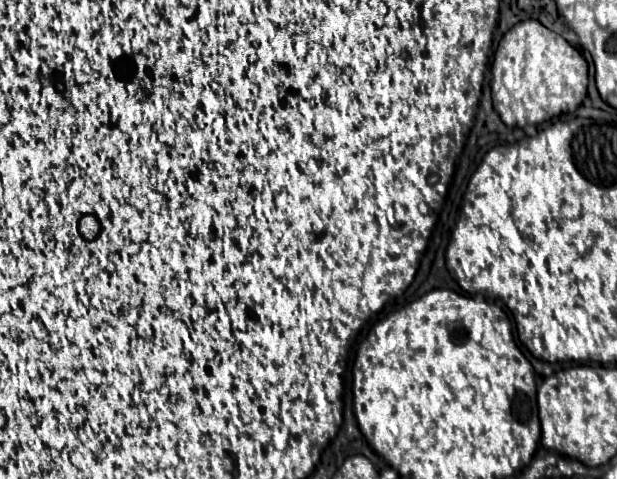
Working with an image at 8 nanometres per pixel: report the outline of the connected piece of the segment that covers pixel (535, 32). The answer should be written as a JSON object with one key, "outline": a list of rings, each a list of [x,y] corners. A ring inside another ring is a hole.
{"outline":[[[518,22],[500,40],[492,62],[492,100],[494,110],[506,126],[524,128],[526,124],[540,124],[554,116],[574,112],[586,98],[586,88],[588,64],[584,56],[540,22]]]}

